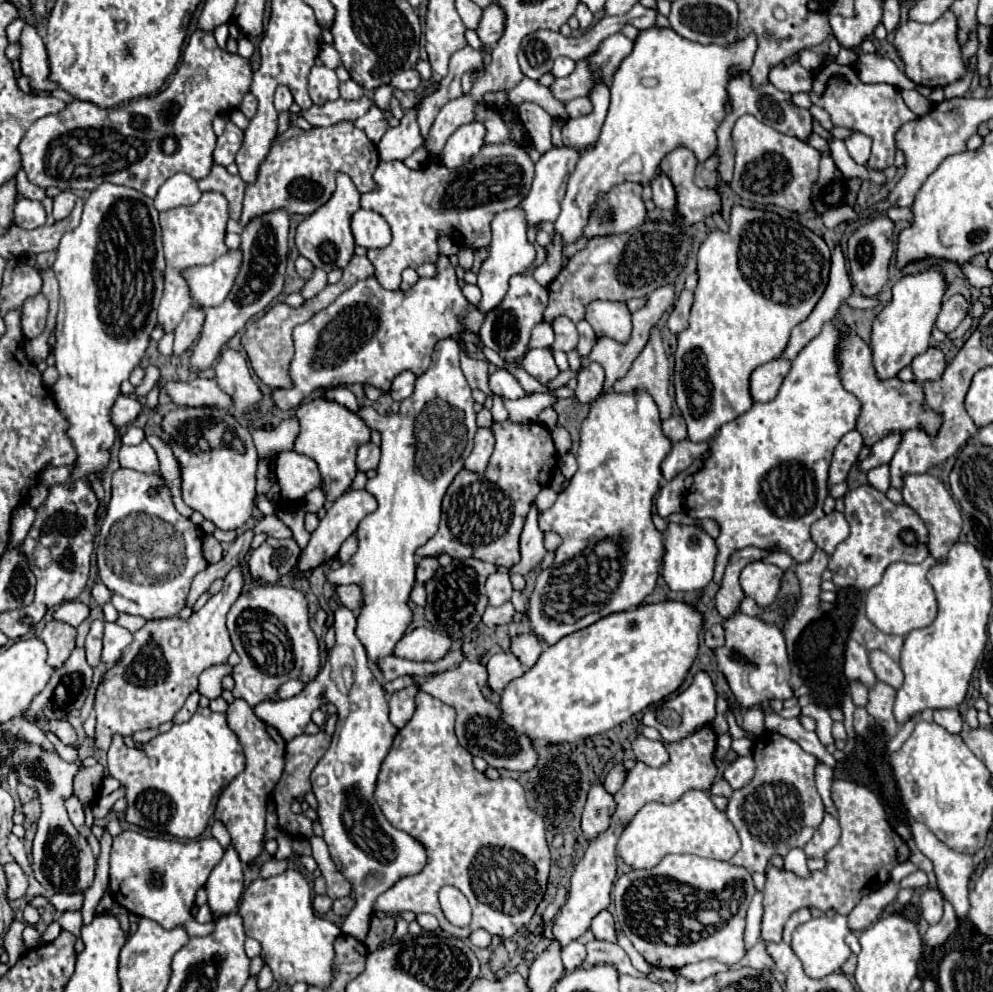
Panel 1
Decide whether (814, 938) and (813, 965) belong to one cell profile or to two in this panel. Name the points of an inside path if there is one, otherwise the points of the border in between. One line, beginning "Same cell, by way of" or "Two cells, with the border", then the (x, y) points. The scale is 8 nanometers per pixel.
Same cell, by way of (814, 952)

